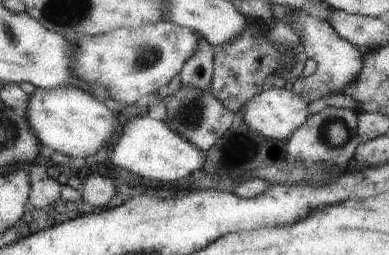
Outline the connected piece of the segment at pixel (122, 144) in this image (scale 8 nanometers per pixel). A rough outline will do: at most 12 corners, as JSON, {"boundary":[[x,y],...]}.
{"boundary":[[158,115],[129,121],[113,169],[160,183],[198,173],[205,152]]}

